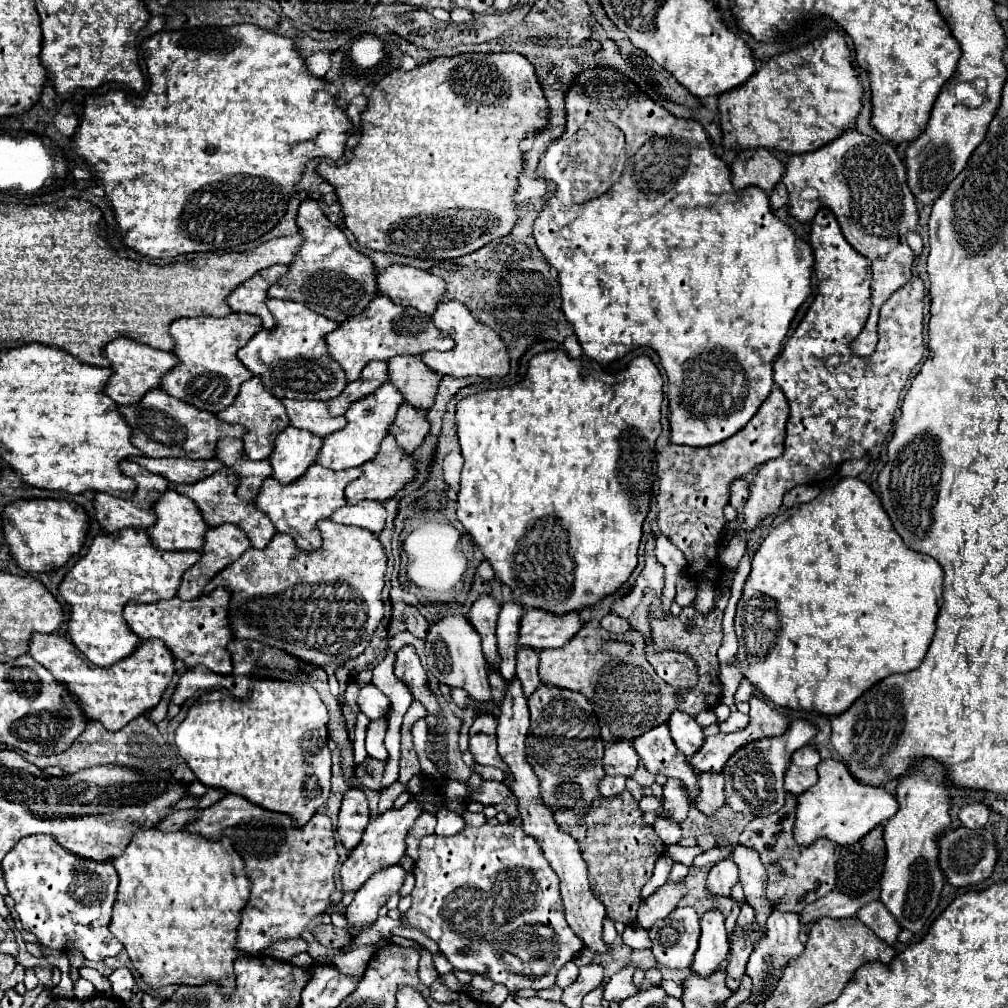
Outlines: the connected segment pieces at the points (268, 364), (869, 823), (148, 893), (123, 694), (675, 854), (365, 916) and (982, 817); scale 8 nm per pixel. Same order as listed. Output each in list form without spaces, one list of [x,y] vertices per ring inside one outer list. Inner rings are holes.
[[[268,300],[268,308],[278,320],[274,330],[262,330],[244,348],[238,350],[238,358],[244,366],[262,378],[264,386],[278,398],[294,400],[332,400],[338,396],[348,380],[340,364],[332,360],[326,348],[326,334],[340,328],[338,322],[328,320],[292,300]]]
[[[822,760],[818,764],[818,782],[804,794],[796,798],[796,820],[794,820],[794,840],[800,846],[814,844],[826,838],[838,846],[852,846],[862,836],[866,836],[882,820],[896,814],[898,802],[884,788],[866,786],[854,780],[848,768],[840,760]]]
[[[140,828],[126,852],[112,860],[112,866],[118,872],[120,884],[116,904],[112,906],[110,932],[124,944],[142,980],[152,990],[170,984],[196,986],[214,982],[220,984],[224,996],[232,996],[236,986],[232,966],[242,958],[240,952],[236,952],[236,928],[240,926],[240,912],[250,896],[250,884],[244,860],[236,854],[230,840],[222,838],[216,842],[184,830],[164,834],[156,828]]]
[[[34,634],[30,642],[30,656],[48,668],[56,680],[72,692],[74,700],[88,718],[102,722],[104,728],[112,732],[120,730],[136,716],[156,708],[176,672],[174,656],[162,640],[144,640],[132,656],[110,668],[92,664],[70,640],[60,634]]]
[[[672,844],[672,846],[666,846],[664,850],[664,856],[668,856],[672,862],[680,862],[684,866],[692,866],[692,860],[696,854],[700,854],[702,850],[698,846],[692,846],[692,848],[682,848],[678,844]]]
[[[394,864],[382,872],[376,872],[356,894],[354,900],[346,906],[344,916],[348,920],[348,930],[366,928],[378,920],[378,910],[396,894],[404,882],[406,870],[400,864]]]
[[[968,802],[966,806],[962,806],[958,818],[962,822],[962,826],[966,828],[982,828],[988,822],[990,810],[988,806],[980,804],[980,802]]]

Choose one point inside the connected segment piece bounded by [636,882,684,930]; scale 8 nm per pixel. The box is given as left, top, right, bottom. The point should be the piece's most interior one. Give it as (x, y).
(663, 901)

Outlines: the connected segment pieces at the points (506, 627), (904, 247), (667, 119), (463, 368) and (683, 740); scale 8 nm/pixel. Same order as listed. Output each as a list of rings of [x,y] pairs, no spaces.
[[[516,602],[502,604],[500,618],[498,618],[498,652],[502,658],[500,674],[504,680],[514,680],[516,676],[516,640],[518,640],[518,628],[520,628],[520,616],[522,606]]]
[[[846,130],[820,150],[792,154],[782,182],[788,188],[788,210],[794,220],[810,222],[820,208],[832,210],[848,244],[872,260],[872,312],[864,330],[852,342],[854,354],[870,356],[878,342],[878,310],[892,292],[912,278],[914,268],[914,252],[906,242],[906,232],[918,228],[918,208],[906,184],[904,162],[888,142],[874,146],[872,138],[856,130]]]
[[[594,68],[582,72],[570,86],[566,94],[566,132],[562,136],[562,142],[566,138],[574,138],[578,130],[588,120],[608,120],[614,126],[618,126],[626,136],[626,166],[620,176],[620,180],[612,186],[612,202],[584,202],[578,208],[564,208],[558,198],[548,198],[546,206],[538,220],[534,222],[534,240],[540,248],[540,252],[546,256],[546,260],[558,270],[558,282],[560,282],[560,296],[562,296],[562,312],[568,318],[568,322],[574,326],[574,334],[584,350],[584,354],[590,360],[596,360],[600,364],[610,364],[614,360],[620,360],[628,352],[632,352],[638,346],[652,348],[660,356],[660,364],[668,374],[668,396],[670,396],[670,442],[680,446],[712,446],[718,444],[730,436],[734,436],[738,430],[742,430],[752,416],[758,412],[760,404],[770,394],[774,380],[772,380],[772,362],[780,352],[782,340],[786,338],[786,332],[790,328],[790,322],[802,302],[810,296],[810,276],[812,276],[812,264],[814,254],[810,244],[800,240],[782,220],[778,220],[774,214],[770,214],[768,196],[760,188],[744,188],[740,192],[734,192],[730,184],[730,168],[710,152],[710,140],[704,132],[704,128],[694,120],[680,120],[674,118],[670,112],[666,112],[662,106],[652,102],[648,96],[644,96],[636,86],[632,86],[632,100],[630,100],[630,84],[628,78],[616,70],[608,68]]]
[[[442,302],[438,304],[436,314],[432,316],[438,330],[444,330],[452,334],[456,340],[456,348],[450,352],[426,352],[422,354],[424,364],[428,364],[434,372],[440,372],[440,376],[482,376],[482,378],[496,378],[506,376],[510,370],[510,356],[496,332],[492,328],[480,324],[468,308],[460,302]]]
[[[676,710],[670,716],[668,722],[672,740],[676,742],[676,746],[686,754],[692,756],[692,752],[696,752],[696,748],[700,748],[700,744],[704,744],[704,734],[702,728],[696,724],[696,720],[680,710]]]

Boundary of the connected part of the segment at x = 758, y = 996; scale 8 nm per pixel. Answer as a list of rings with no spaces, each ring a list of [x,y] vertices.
[[[774,910],[768,918],[768,934],[754,946],[750,960],[748,960],[748,968],[746,974],[752,978],[752,992],[750,992],[750,1002],[754,1006],[766,1002],[768,996],[772,996],[772,992],[776,990],[778,980],[782,978],[782,972],[786,968],[786,964],[790,964],[792,960],[796,960],[802,952],[804,952],[804,944],[800,940],[800,920],[798,914],[794,912],[778,912]]]

